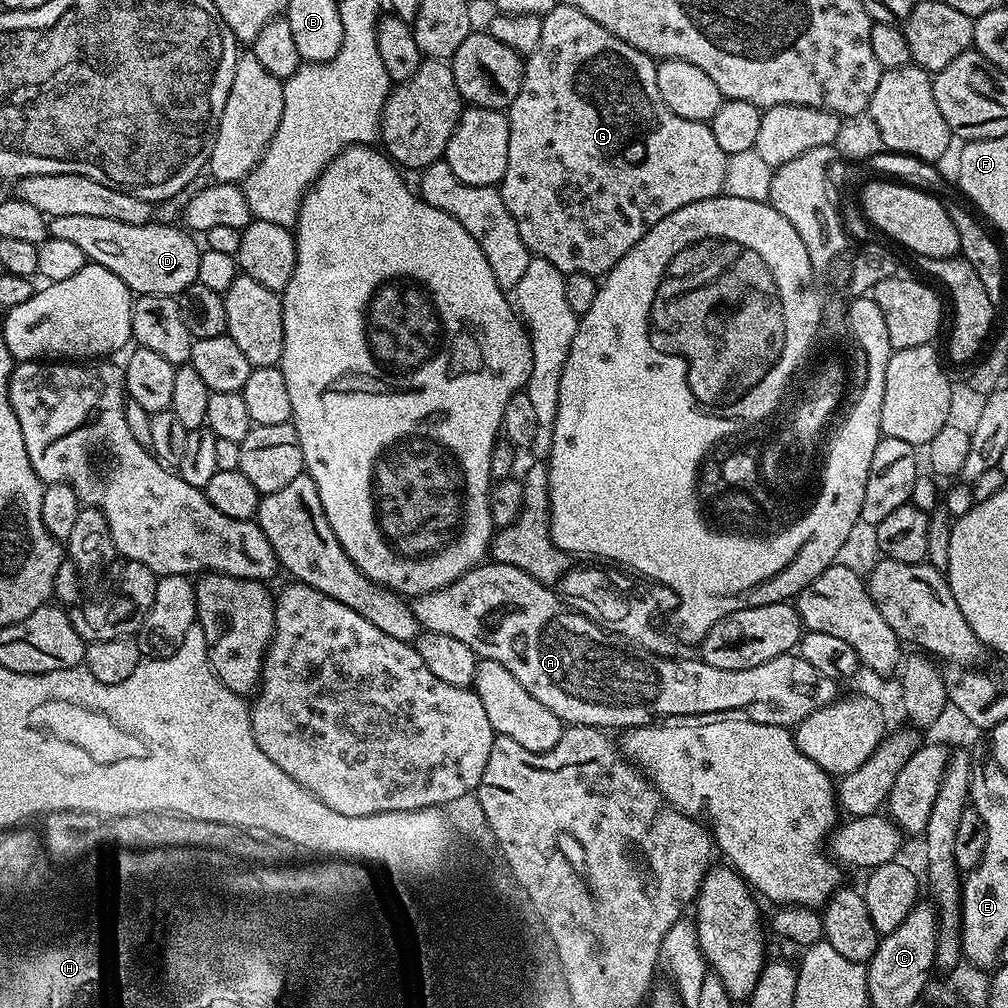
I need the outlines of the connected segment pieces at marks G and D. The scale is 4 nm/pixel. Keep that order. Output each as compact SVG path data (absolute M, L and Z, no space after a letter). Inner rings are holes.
M560 2L554 10L550 10L550 14L544 16L538 50L526 57L522 86L506 110L510 126L510 151L506 154L506 174L498 187L502 202L506 202L506 210L510 210L510 218L514 218L514 226L518 226L518 234L522 234L522 242L528 247L529 253L546 258L546 262L550 262L550 266L554 266L558 272L603 277L650 229L658 226L662 218L674 214L674 210L682 210L682 206L690 206L690 202L702 202L724 191L729 156L722 146L718 146L711 127L705 121L678 118L678 114L674 114L674 110L662 102L662 94L658 94L656 66L657 61L653 57L622 42L622 38L610 34L606 26L598 26L594 18L586 18L586 14L582 14L582 10L574 10L574 6Z
M62 214L49 219L48 234L65 242L71 242L73 246L79 246L85 261L98 266L106 266L106 270L118 274L118 278L122 278L122 282L126 282L126 286L136 296L158 294L159 296L179 297L180 293L198 281L198 262L202 248L191 231L180 226L175 228L172 224L156 223L127 224L126 222L114 222L114 218L89 218L82 214Z

